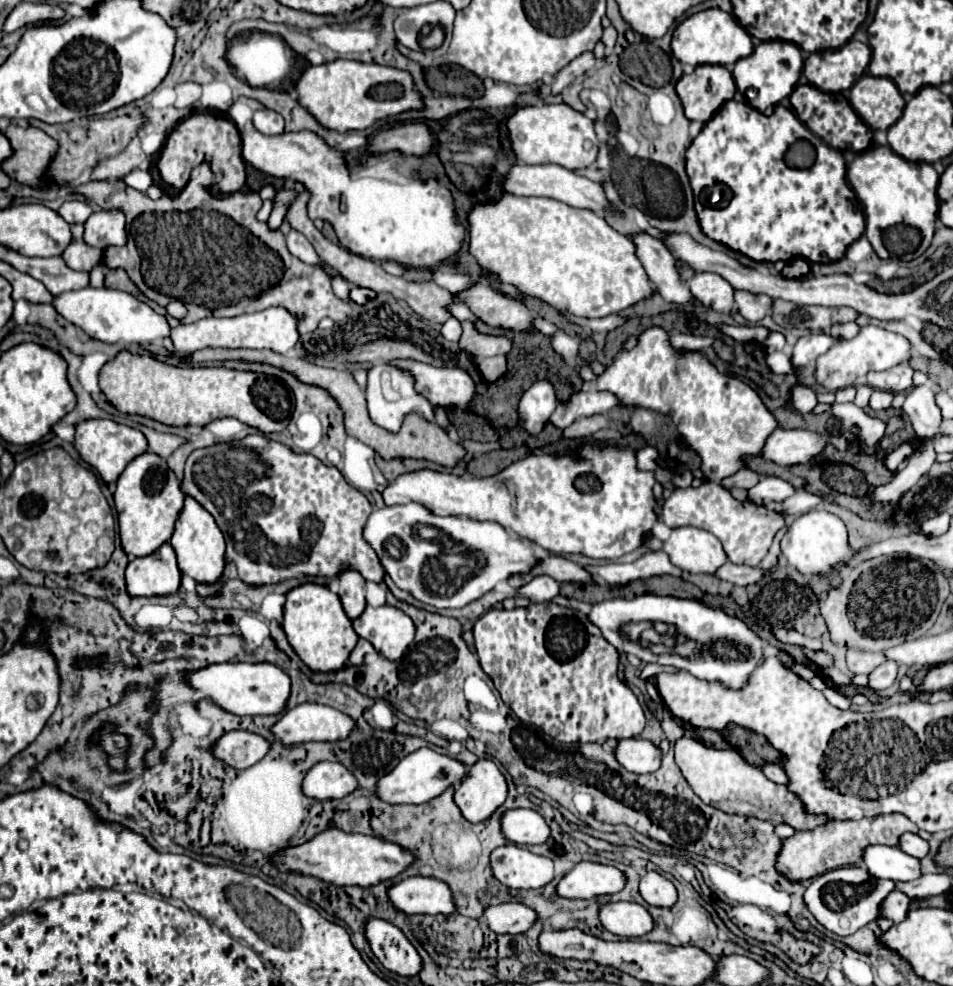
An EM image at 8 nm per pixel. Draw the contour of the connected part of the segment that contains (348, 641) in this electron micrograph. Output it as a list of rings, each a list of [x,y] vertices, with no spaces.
[[[304,583],[286,593],[282,629],[294,651],[312,671],[342,669],[348,663],[356,641],[360,639],[352,629],[352,621],[344,613],[340,597],[326,585],[318,583]]]

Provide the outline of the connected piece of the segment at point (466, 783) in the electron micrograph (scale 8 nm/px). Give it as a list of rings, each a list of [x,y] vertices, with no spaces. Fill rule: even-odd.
[[[478,759],[454,793],[454,801],[470,823],[490,819],[492,813],[504,805],[508,785],[504,773],[492,759]]]

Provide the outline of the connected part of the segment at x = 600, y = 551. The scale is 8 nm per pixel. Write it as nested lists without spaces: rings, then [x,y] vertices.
[[[580,445],[574,453],[566,455],[528,455],[500,471],[494,477],[472,477],[472,475],[452,475],[438,471],[416,471],[400,475],[390,483],[382,497],[386,505],[406,505],[410,501],[424,505],[434,515],[462,515],[476,521],[496,521],[504,529],[538,543],[554,555],[586,555],[592,559],[618,559],[626,553],[636,551],[658,519],[656,499],[652,485],[656,483],[652,471],[640,471],[636,467],[636,449],[618,445]]]

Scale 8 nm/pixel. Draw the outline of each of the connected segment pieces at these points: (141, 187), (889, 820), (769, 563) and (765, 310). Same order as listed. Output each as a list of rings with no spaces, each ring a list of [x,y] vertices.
[[[132,171],[132,173],[124,179],[124,183],[130,185],[130,187],[134,187],[134,189],[138,189],[138,191],[146,191],[146,189],[152,185],[152,177],[150,177],[150,173],[146,173],[146,171]]]
[[[900,813],[866,817],[860,821],[830,821],[812,831],[796,831],[794,837],[786,839],[782,845],[782,853],[778,857],[776,869],[792,881],[812,879],[836,867],[860,865],[860,855],[864,855],[864,847],[870,847],[870,845],[896,847],[896,843],[900,841],[900,835],[904,833],[918,833],[918,827]]]
[[[784,526],[776,533],[767,555],[758,565],[758,567],[768,570],[778,564],[779,555],[781,554],[780,541],[782,537],[785,535],[787,529],[788,527]]]
[[[736,291],[734,297],[736,297],[738,311],[740,311],[742,317],[744,317],[746,321],[750,321],[752,325],[772,313],[772,303],[774,303],[774,301],[768,299],[768,295],[752,295],[752,293],[748,293],[748,291]]]

